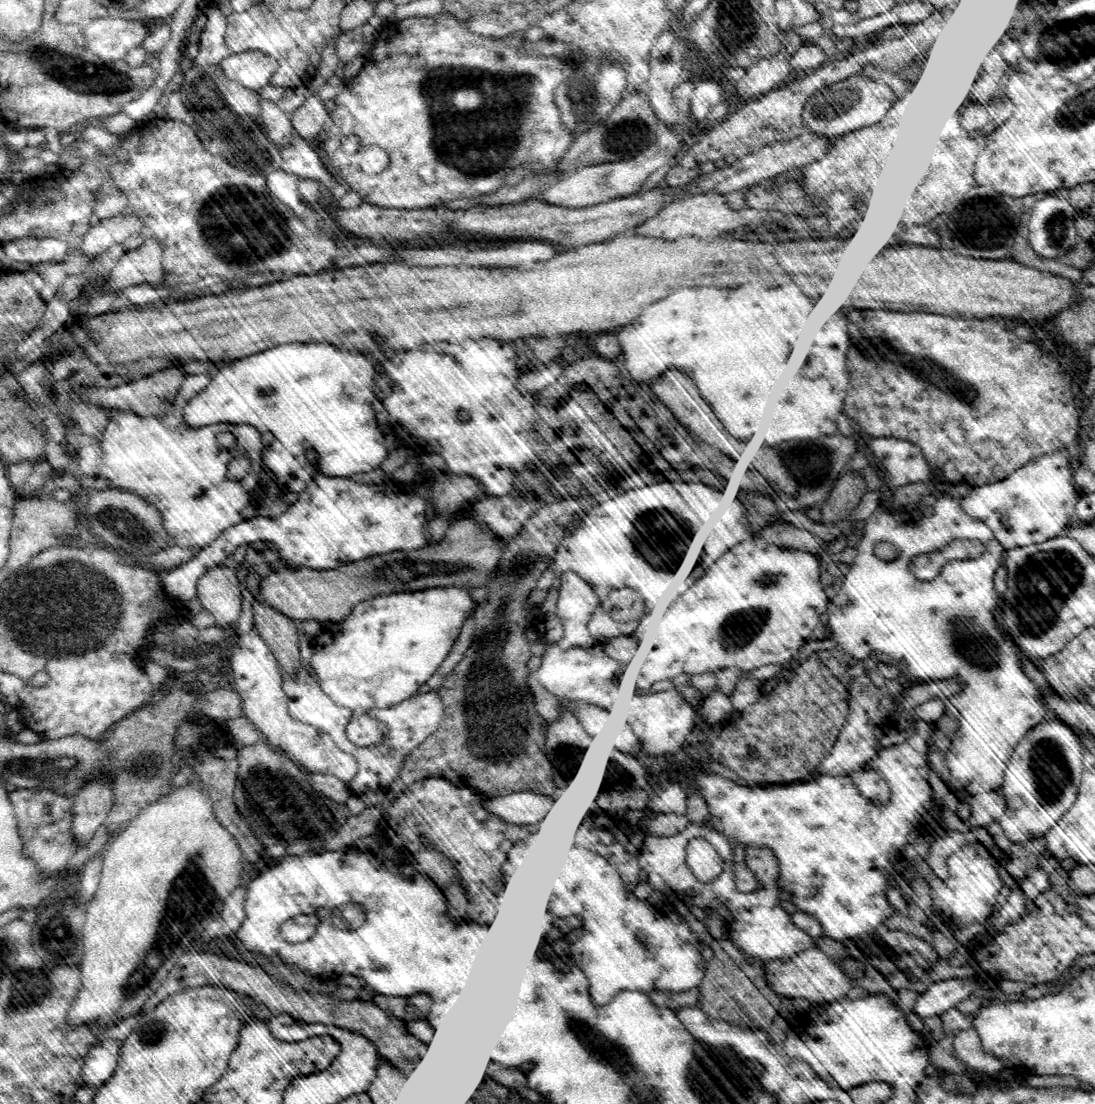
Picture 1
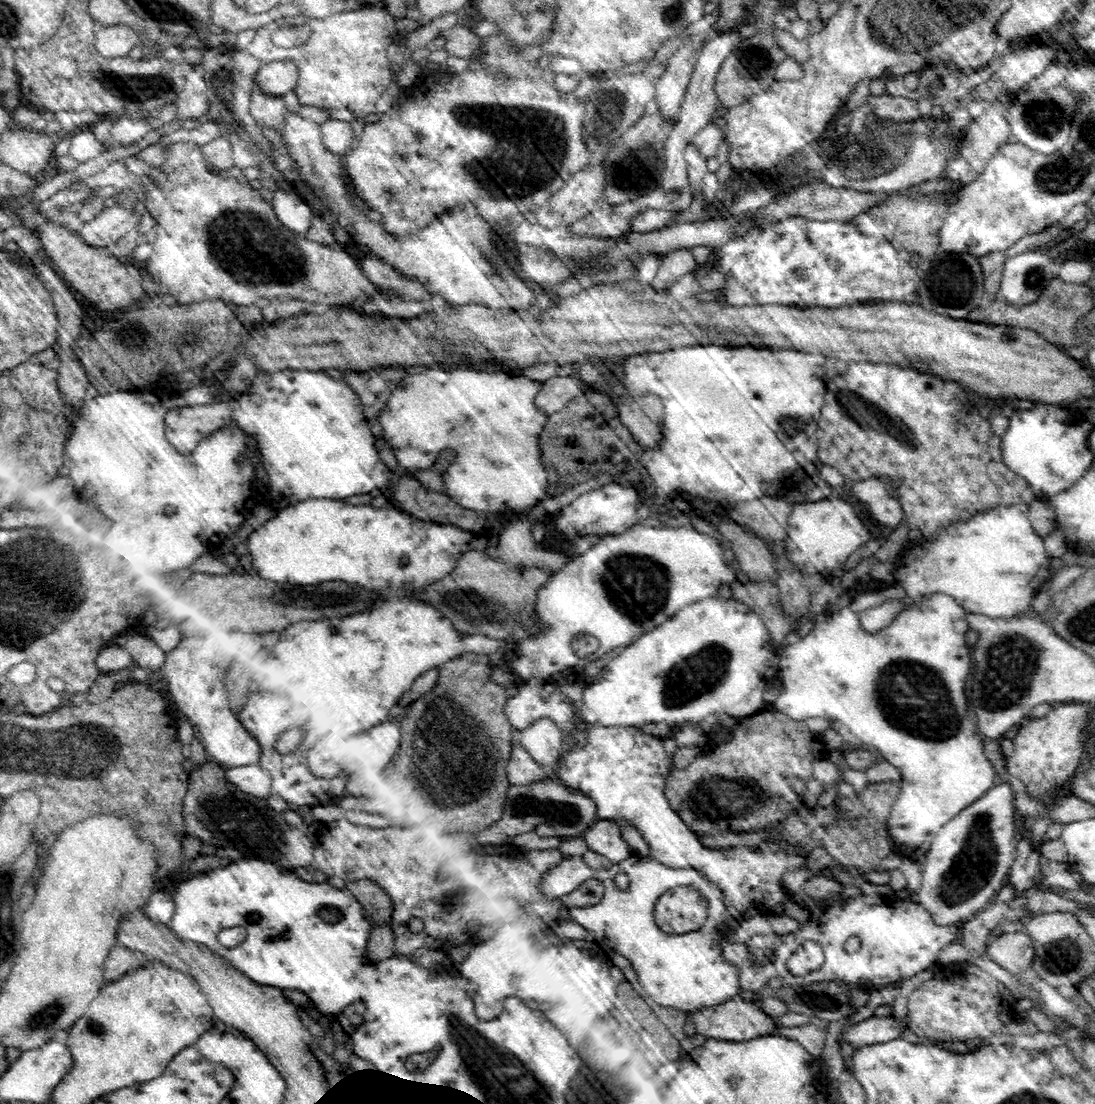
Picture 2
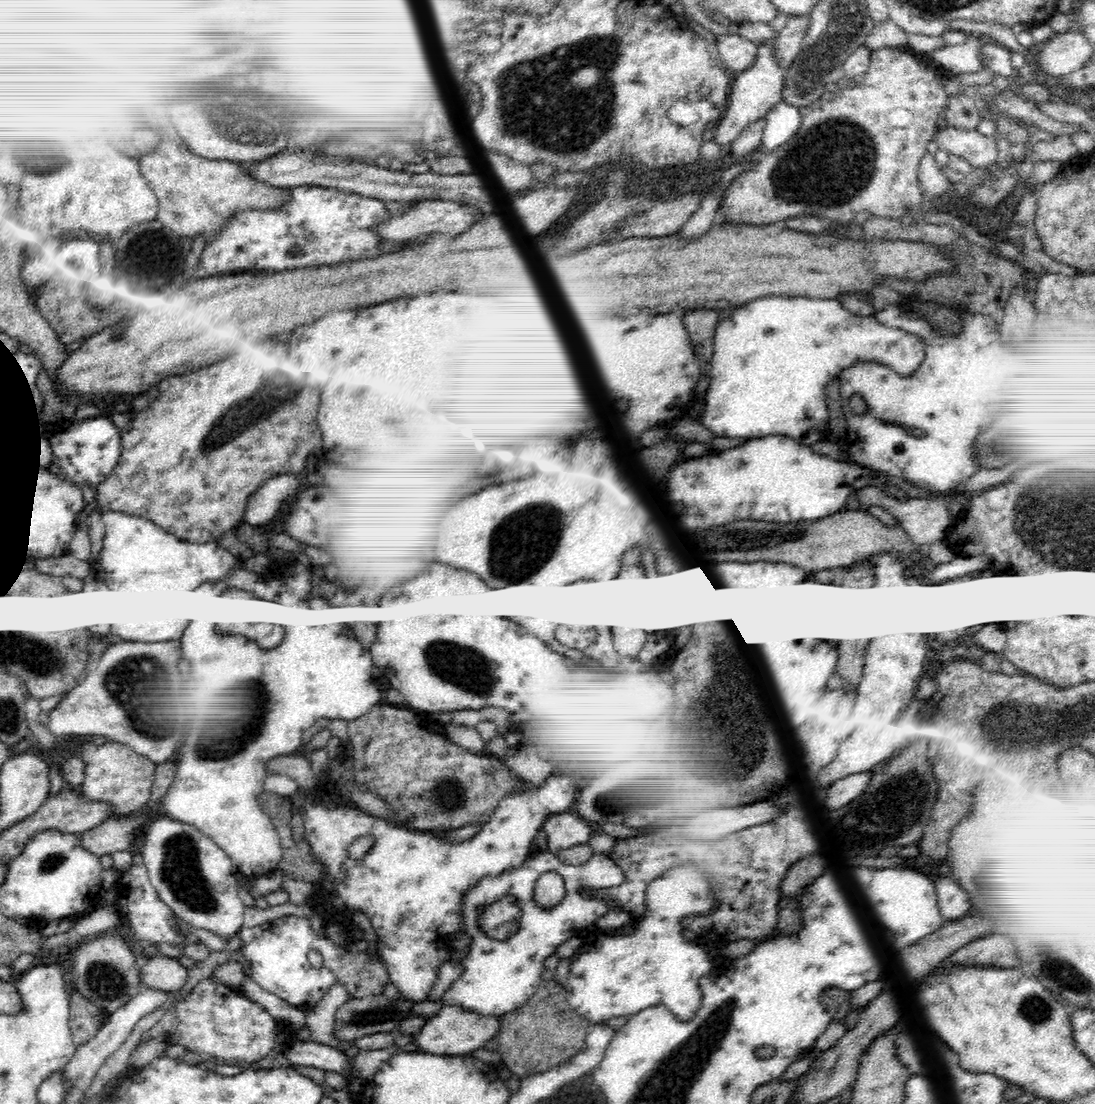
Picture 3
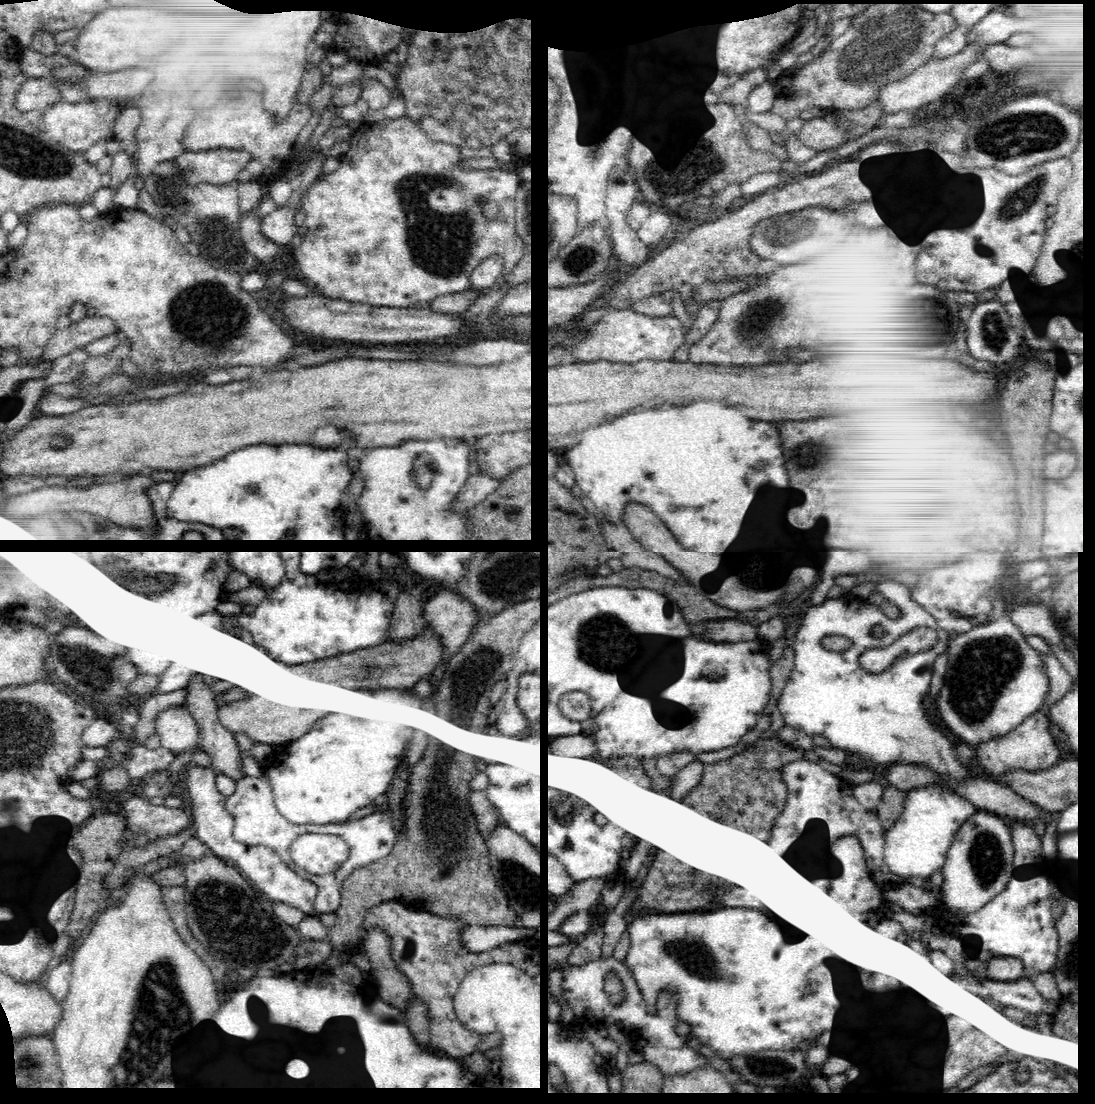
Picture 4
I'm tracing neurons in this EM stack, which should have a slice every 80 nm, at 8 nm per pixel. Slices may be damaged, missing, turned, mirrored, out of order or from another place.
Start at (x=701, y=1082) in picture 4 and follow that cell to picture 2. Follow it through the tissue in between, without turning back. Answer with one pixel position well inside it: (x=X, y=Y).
(x=738, y=1020)

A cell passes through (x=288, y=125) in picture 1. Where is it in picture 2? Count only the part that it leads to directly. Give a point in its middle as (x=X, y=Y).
(x=268, y=110)

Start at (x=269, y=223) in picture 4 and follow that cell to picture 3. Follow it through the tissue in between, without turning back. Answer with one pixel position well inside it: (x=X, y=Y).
(x=738, y=53)

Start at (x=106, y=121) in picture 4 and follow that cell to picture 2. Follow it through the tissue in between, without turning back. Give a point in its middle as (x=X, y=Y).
(x=112, y=42)

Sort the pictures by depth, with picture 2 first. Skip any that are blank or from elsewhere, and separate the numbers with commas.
2, 3, 1, 4

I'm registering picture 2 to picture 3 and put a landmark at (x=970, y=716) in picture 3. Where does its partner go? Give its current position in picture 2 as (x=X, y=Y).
(x=125, y=734)

